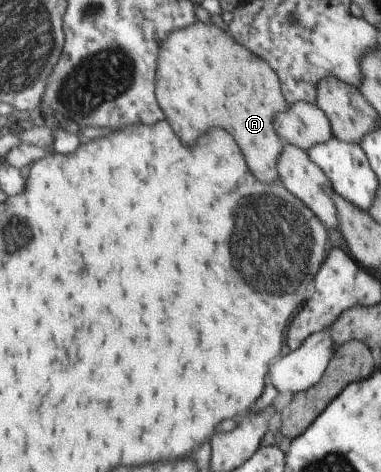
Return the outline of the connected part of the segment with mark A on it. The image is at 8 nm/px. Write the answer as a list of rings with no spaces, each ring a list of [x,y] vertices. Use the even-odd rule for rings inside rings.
[[[196,21],[186,29],[172,31],[160,47],[158,82],[155,87],[157,99],[160,107],[163,107],[166,120],[176,127],[176,133],[180,139],[184,139],[184,143],[188,143],[188,147],[196,145],[200,137],[212,131],[212,127],[224,127],[240,143],[250,171],[260,181],[274,183],[280,180],[278,163],[285,144],[276,131],[275,118],[282,111],[288,111],[290,104],[283,94],[281,79],[275,68],[228,32],[230,35],[211,21]]]

